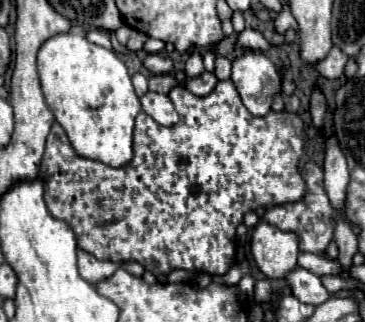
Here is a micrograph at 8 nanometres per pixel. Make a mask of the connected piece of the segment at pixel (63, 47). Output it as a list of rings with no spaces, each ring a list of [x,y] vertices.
[[[73,26],[67,34],[57,34],[41,46],[37,56],[37,70],[45,102],[53,112],[55,120],[69,136],[69,142],[75,148],[75,152],[83,158],[99,160],[113,168],[127,166],[133,158],[133,128],[135,116],[141,112],[141,104],[133,90],[131,76],[127,74],[125,64],[115,56],[115,52],[87,42],[85,30],[81,26]]]

